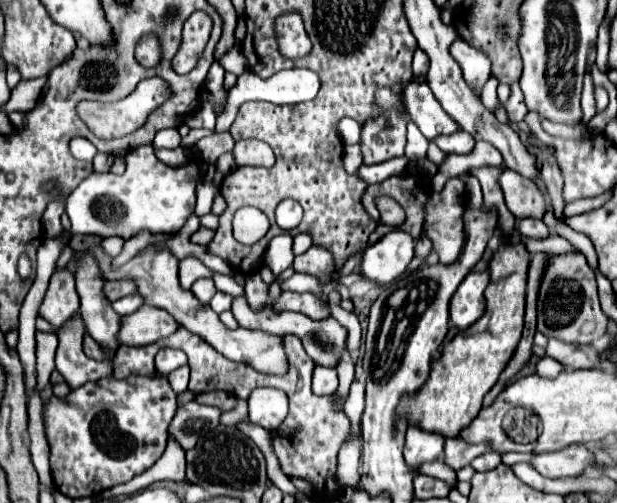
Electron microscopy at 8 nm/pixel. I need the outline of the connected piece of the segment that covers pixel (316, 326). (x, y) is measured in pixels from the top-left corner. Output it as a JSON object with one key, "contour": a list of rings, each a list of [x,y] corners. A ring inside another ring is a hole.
{"contour":[[[237,296],[233,300],[233,308],[231,308],[235,320],[239,322],[241,328],[249,328],[249,330],[265,330],[269,334],[277,334],[277,336],[287,336],[293,334],[297,336],[307,354],[315,360],[315,364],[319,366],[327,366],[327,368],[337,368],[337,362],[341,358],[341,354],[347,350],[347,328],[341,326],[335,318],[325,318],[325,320],[311,320],[305,314],[299,312],[287,312],[287,310],[275,310],[269,306],[263,306],[261,310],[253,310],[247,302],[245,296]]]}

